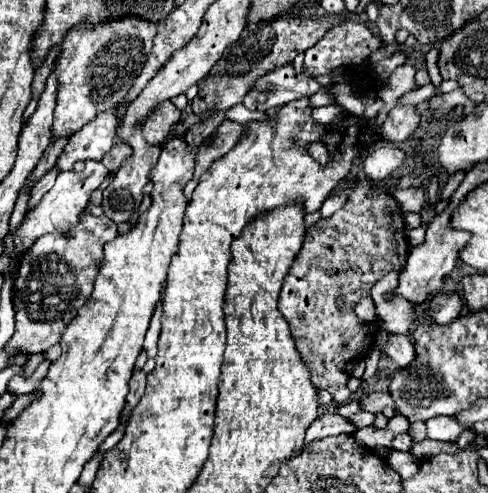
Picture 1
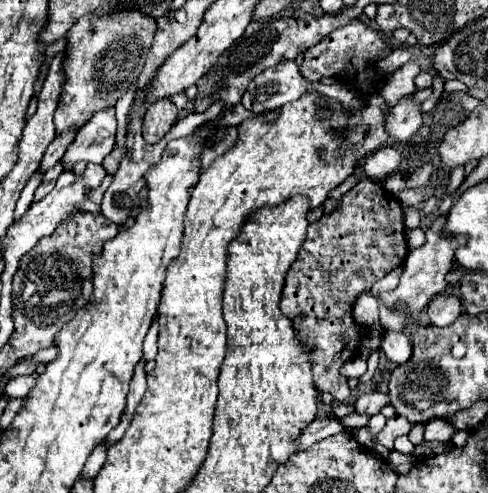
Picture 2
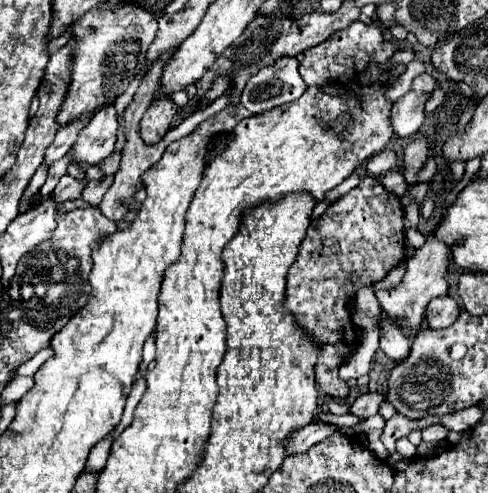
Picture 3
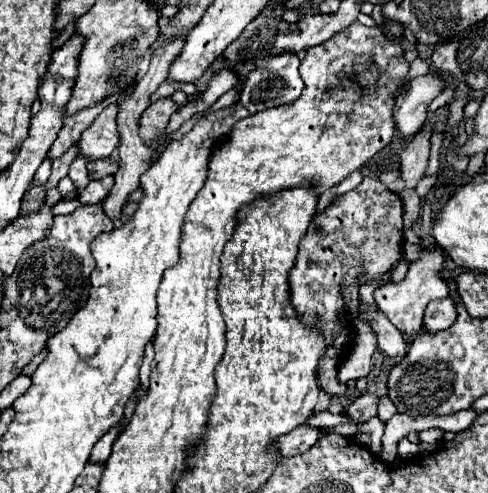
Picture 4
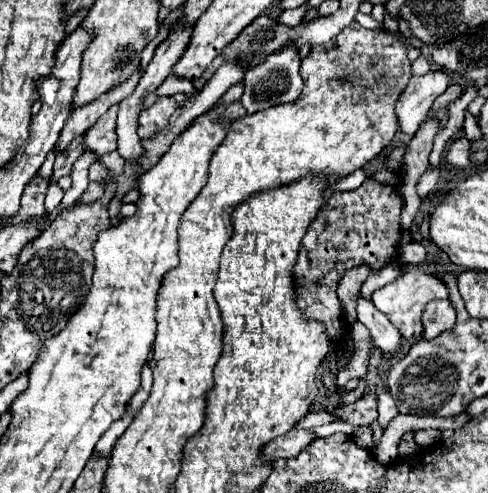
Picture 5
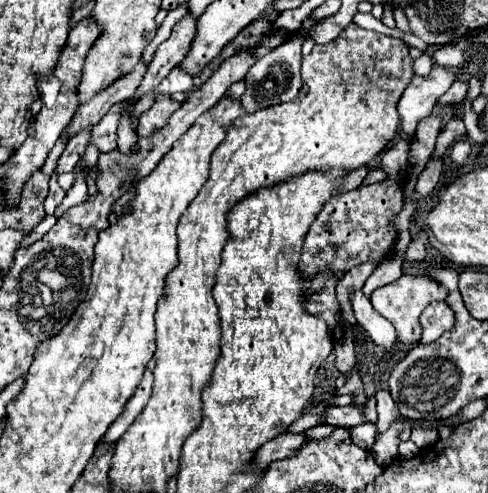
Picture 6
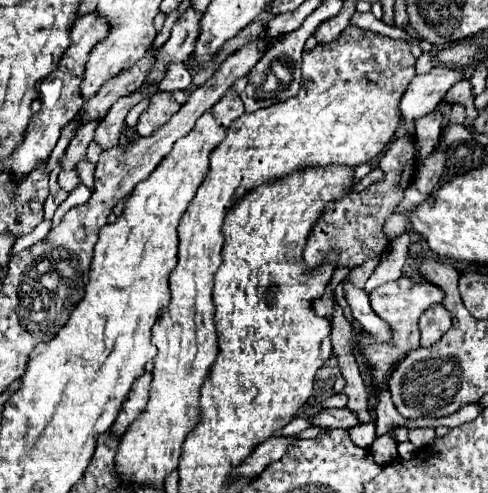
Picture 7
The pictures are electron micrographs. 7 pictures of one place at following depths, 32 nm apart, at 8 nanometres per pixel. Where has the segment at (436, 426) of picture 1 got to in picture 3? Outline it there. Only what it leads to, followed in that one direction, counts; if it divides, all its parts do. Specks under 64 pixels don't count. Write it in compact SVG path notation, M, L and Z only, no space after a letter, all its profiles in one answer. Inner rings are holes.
M430 426L430 428L422 430L422 440L424 442L444 442L446 434L448 434L448 430L444 426Z

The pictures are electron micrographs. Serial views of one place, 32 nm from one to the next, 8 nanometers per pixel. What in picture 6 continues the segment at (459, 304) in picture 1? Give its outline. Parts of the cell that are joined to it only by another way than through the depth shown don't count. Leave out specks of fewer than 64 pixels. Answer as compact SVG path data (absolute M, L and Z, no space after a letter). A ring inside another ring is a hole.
M432 302L420 316L422 326L422 340L424 344L432 344L440 338L446 330L454 326L454 312L448 308L446 302Z

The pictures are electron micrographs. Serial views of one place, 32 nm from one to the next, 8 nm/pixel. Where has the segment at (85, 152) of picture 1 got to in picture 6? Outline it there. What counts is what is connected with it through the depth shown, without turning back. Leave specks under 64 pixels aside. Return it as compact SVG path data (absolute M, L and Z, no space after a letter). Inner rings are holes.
M124 100L120 104L114 104L110 108L110 112L98 122L94 124L92 130L92 144L96 144L100 148L100 152L110 152L116 148L116 132L118 132L118 124L120 124L120 112L124 112Z

